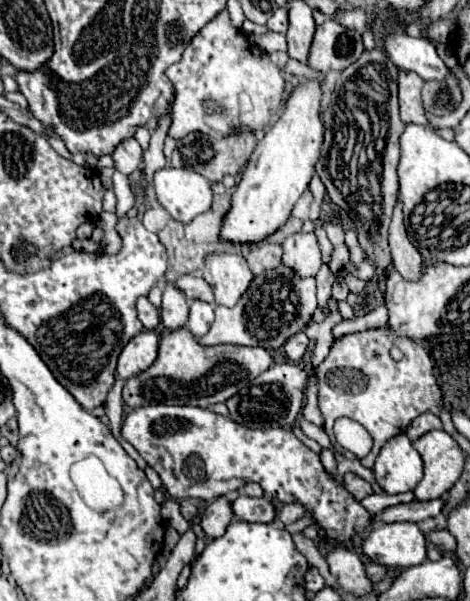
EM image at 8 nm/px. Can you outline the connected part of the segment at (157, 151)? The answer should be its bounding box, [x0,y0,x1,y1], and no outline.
[143,116,171,180]

